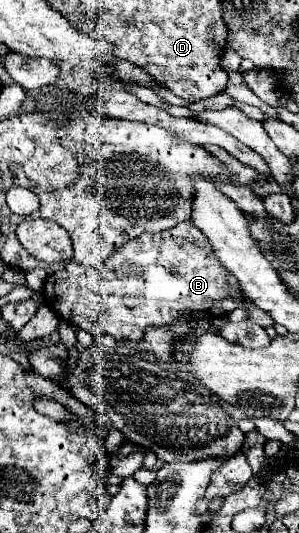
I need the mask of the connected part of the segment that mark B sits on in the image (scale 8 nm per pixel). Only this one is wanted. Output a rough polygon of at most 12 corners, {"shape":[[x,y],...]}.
{"shape":[[191,223],[99,267],[49,273],[49,309],[93,337],[245,309]]}

